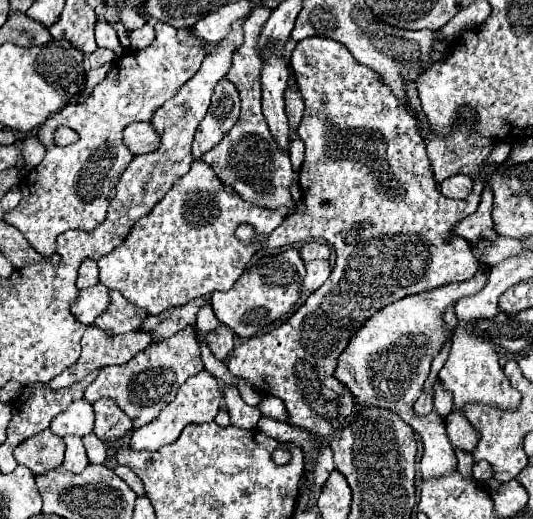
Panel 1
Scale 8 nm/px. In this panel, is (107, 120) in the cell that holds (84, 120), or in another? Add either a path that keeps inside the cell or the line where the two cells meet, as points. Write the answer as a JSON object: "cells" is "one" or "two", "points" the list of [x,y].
{"cells":"one","points":[[97,119]]}

